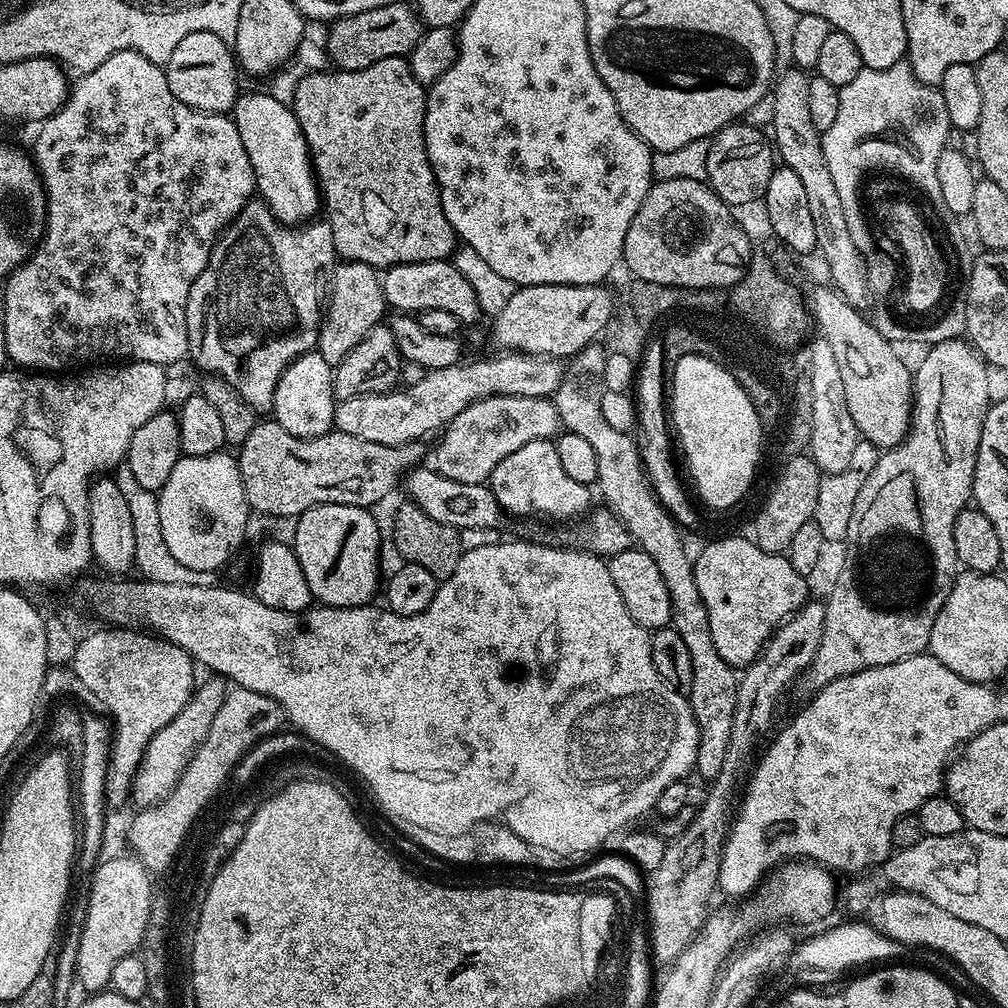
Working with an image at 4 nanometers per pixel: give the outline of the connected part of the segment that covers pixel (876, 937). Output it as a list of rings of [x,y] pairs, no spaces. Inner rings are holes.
[[[864,920],[845,921],[804,941],[802,944],[797,943],[795,945],[788,963],[784,967],[784,972],[792,978],[793,985],[812,988],[824,986],[820,984],[830,983],[854,966],[864,968],[873,964],[888,962],[903,957],[900,955],[906,952],[905,945],[890,939],[873,923],[872,925],[866,924]],[[872,962],[874,963],[870,964]]]

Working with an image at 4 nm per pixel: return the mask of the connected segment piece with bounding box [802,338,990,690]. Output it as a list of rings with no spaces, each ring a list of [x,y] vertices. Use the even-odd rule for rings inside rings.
[[[957,338],[947,340],[941,344],[931,345],[927,349],[924,361],[914,368],[914,395],[912,397],[912,424],[904,436],[903,442],[881,451],[876,457],[876,463],[873,464],[870,474],[862,484],[858,492],[857,501],[854,502],[853,513],[850,514],[849,529],[847,538],[844,541],[846,547],[846,566],[836,576],[834,586],[828,592],[828,600],[823,603],[826,610],[826,626],[822,630],[822,642],[810,662],[810,666],[802,673],[803,683],[808,683],[812,690],[825,688],[830,682],[838,678],[846,678],[846,674],[854,674],[862,670],[870,670],[874,666],[890,666],[890,662],[898,662],[902,658],[919,656],[928,652],[928,643],[930,642],[930,630],[934,626],[934,618],[938,610],[946,602],[950,590],[954,586],[956,577],[961,571],[962,565],[958,558],[958,550],[954,550],[954,518],[964,508],[969,507],[972,500],[972,483],[974,482],[974,470],[976,469],[976,459],[978,458],[978,442],[982,438],[982,422],[986,418],[990,407],[988,400],[988,372],[985,361],[979,352],[972,347],[967,339]],[[880,547],[878,555],[874,554],[871,558],[865,557],[870,555],[874,549]],[[874,567],[877,574],[868,574],[864,568]],[[874,589],[876,598],[874,603],[870,600],[870,590]]]

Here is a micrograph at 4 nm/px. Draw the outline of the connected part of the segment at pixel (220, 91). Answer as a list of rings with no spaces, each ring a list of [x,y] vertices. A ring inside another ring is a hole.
[[[199,32],[198,34],[186,34],[182,42],[174,49],[174,54],[170,54],[166,65],[170,90],[174,90],[174,98],[186,102],[199,112],[219,112],[228,114],[235,109],[238,89],[236,89],[236,72],[238,73],[238,61],[230,47],[229,41],[218,38],[218,34],[209,32]]]

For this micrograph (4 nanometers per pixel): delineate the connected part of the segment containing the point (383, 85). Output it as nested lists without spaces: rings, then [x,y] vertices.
[[[405,57],[382,58],[382,62],[374,62],[366,66],[366,70],[346,72],[343,70],[325,70],[310,73],[297,84],[294,111],[302,126],[302,134],[308,143],[308,152],[312,156],[312,166],[316,173],[318,187],[322,193],[322,204],[328,213],[326,219],[334,234],[334,246],[337,257],[341,261],[353,260],[366,262],[377,270],[387,270],[396,264],[406,262],[422,262],[423,260],[447,260],[458,247],[458,237],[450,226],[446,214],[442,210],[440,191],[436,185],[436,175],[426,150],[424,141],[424,111],[428,105],[425,85],[414,78],[411,63]]]

